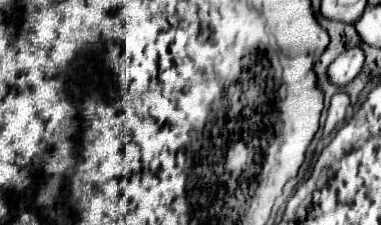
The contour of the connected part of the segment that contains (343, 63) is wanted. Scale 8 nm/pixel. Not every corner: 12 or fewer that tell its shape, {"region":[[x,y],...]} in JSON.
{"region":[[352,47],[330,63],[328,79],[346,87],[364,65],[364,51]]}

